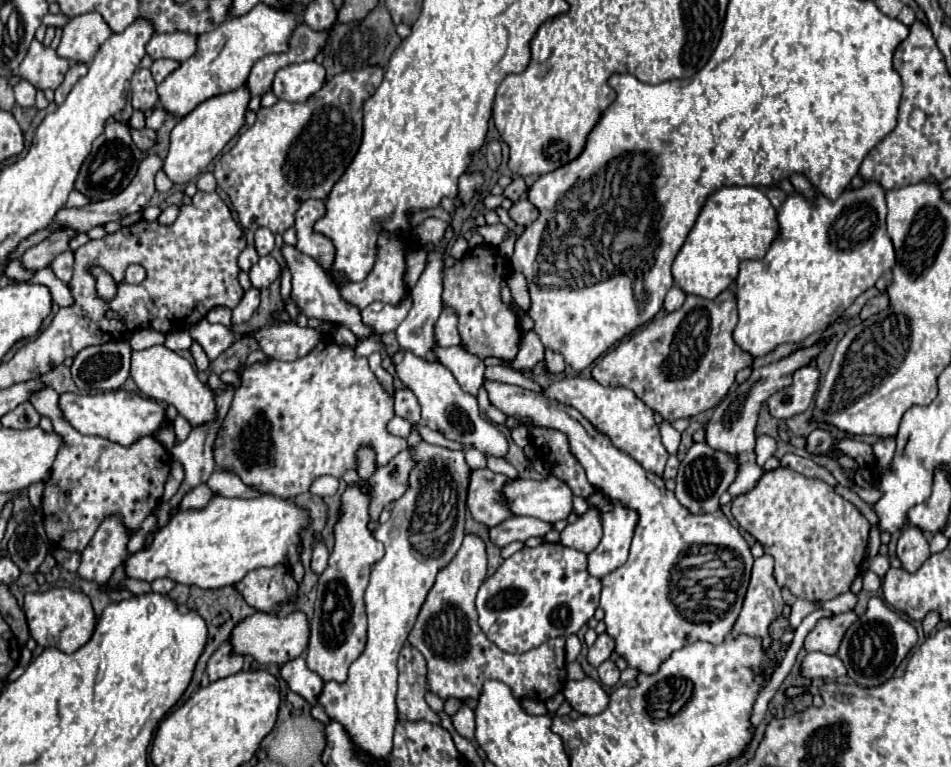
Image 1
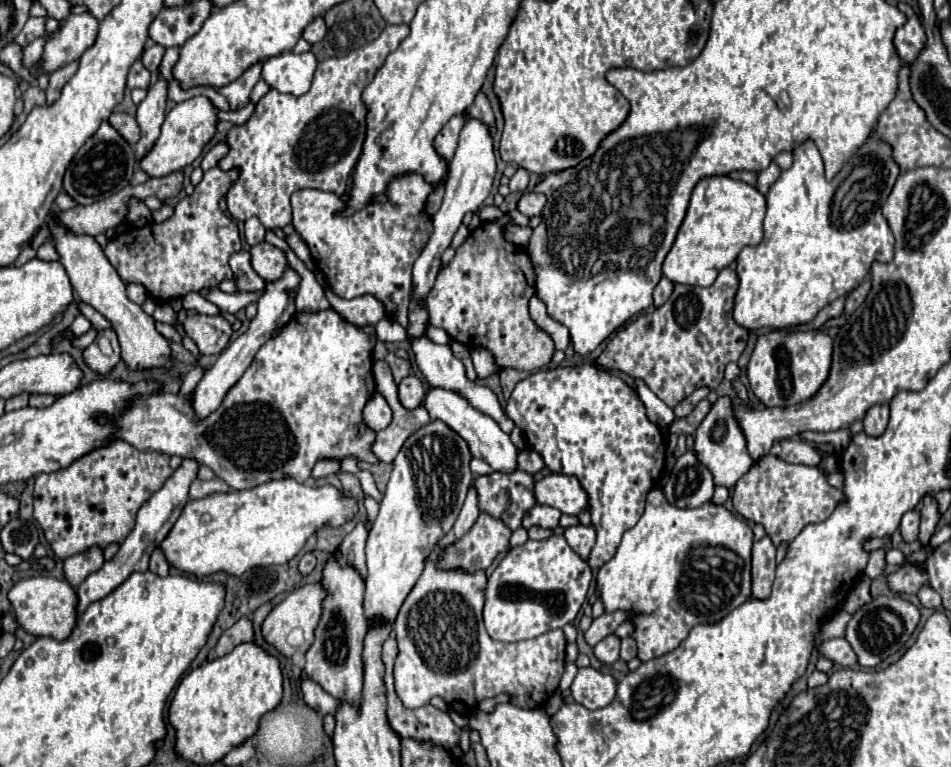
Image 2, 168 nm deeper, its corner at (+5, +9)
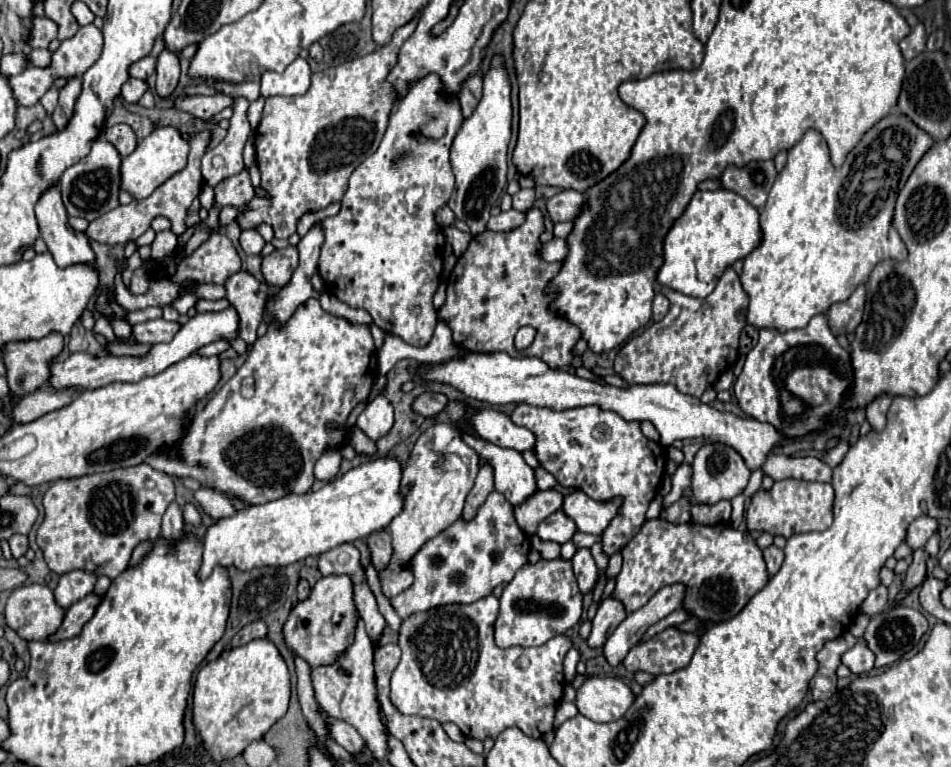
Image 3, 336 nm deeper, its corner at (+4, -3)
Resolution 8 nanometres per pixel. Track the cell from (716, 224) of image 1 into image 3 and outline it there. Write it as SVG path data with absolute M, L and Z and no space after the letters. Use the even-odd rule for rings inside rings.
M728 190L696 192L664 240L664 266L658 284L694 298L706 298L724 270L760 244L760 214L748 200Z

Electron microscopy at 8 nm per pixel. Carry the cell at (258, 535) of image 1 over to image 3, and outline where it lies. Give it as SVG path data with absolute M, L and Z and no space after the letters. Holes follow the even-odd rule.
M378 458L372 460L360 468L354 468L346 472L342 478L332 480L324 484L316 492L306 494L286 494L278 500L270 500L268 504L258 506L246 506L242 510L236 510L236 514L228 518L218 518L214 524L206 528L204 534L204 552L202 552L202 564L198 570L198 578L206 580L216 566L224 568L238 568L238 570L252 570L260 566L276 566L284 568L288 564L294 564L298 560L304 560L308 556L318 556L322 552L328 552L330 548L336 548L344 542L354 542L358 538L370 536L372 532L384 530L394 516L402 510L402 496L400 496L400 478L402 470L400 464L392 458Z

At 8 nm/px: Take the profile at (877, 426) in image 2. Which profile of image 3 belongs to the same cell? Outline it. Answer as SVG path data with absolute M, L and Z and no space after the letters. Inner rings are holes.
M880 396L876 398L868 408L866 408L866 420L870 424L872 430L884 430L884 424L886 424L886 412L892 404L892 398L888 396Z

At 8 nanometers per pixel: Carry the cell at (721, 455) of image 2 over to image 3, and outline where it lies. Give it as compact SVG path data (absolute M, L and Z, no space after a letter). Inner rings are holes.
M720 442L704 444L694 456L692 494L694 494L696 502L716 504L720 500L732 500L734 496L744 492L744 488L748 484L748 478L750 478L748 466L744 464L742 456L734 448L728 448L728 444L720 444Z

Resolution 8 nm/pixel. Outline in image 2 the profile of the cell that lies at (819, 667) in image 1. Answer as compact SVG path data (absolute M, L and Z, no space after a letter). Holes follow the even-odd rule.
M833 638L821 644L819 654L825 658L831 658L837 666L853 666L857 664L857 654L853 652L851 644L845 638Z

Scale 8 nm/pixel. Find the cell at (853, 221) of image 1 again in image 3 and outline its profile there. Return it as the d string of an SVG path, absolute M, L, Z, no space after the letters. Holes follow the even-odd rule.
M888 114L886 118L882 118L878 124L874 124L862 138L862 142L848 154L844 166L840 168L832 168L830 160L828 160L828 154L826 154L826 142L824 142L824 148L822 148L822 136L816 132L816 130L808 130L804 134L804 138L794 146L790 148L788 152L788 162L784 166L784 170L778 174L770 194L768 194L768 202L760 214L760 226L762 226L762 242L760 246L748 254L748 258L744 260L744 270L740 274L740 282L742 282L742 288L744 292L748 294L750 298L750 306L748 306L748 324L756 326L758 330L760 328L772 328L776 332L786 332L786 330L796 330L796 328L806 328L810 318L816 316L816 314L826 314L828 308L836 302L844 302L848 300L848 296L860 286L860 284L866 284L868 282L868 276L872 272L872 268L882 262L882 260L888 260L888 258L894 258L894 260L904 260L906 258L906 246L904 242L900 240L900 236L896 234L896 230L892 228L890 220L892 220L892 214L894 214L894 202L896 202L896 196L898 196L898 186L900 183L904 184L912 172L912 168L916 168L916 164L920 162L920 156L924 156L924 152L928 152L928 148L932 148L934 140L924 132L920 130L908 116L904 114Z

